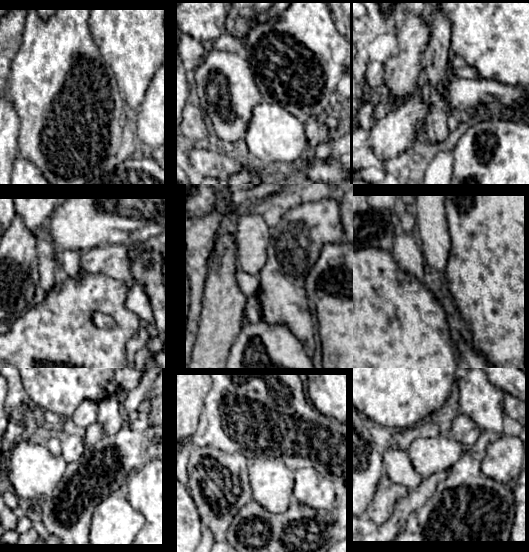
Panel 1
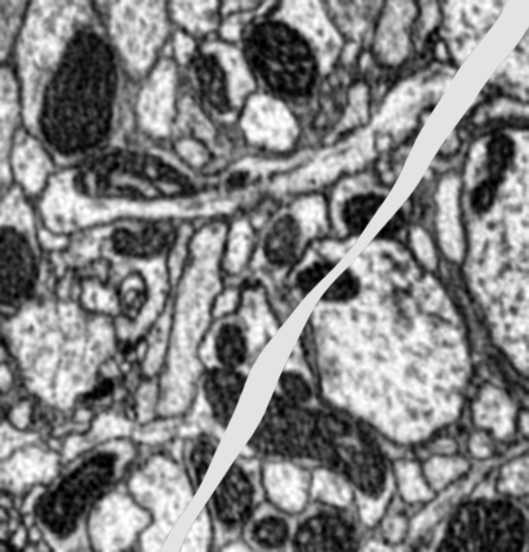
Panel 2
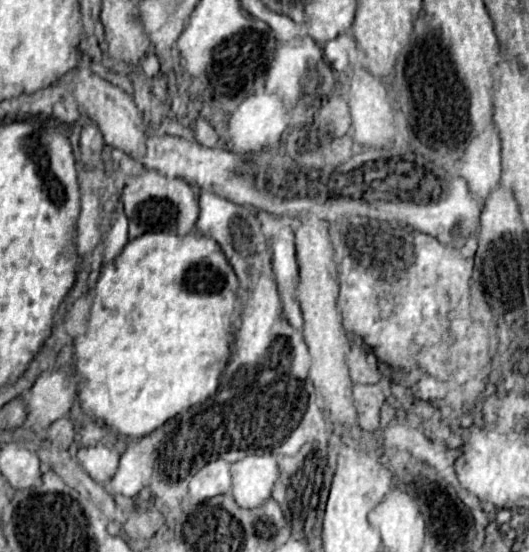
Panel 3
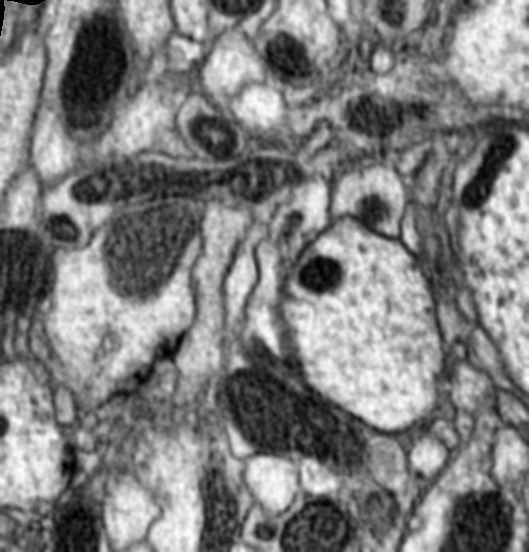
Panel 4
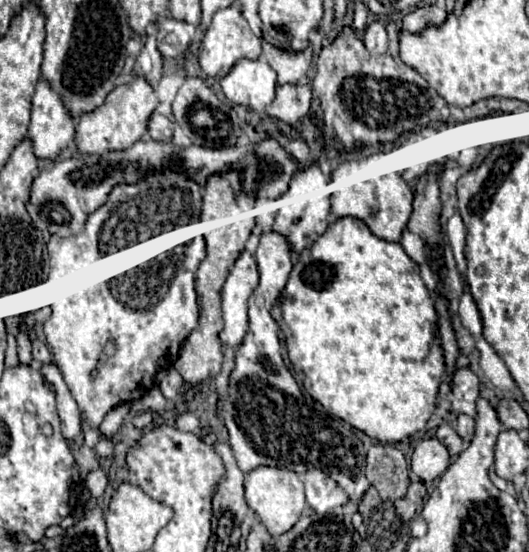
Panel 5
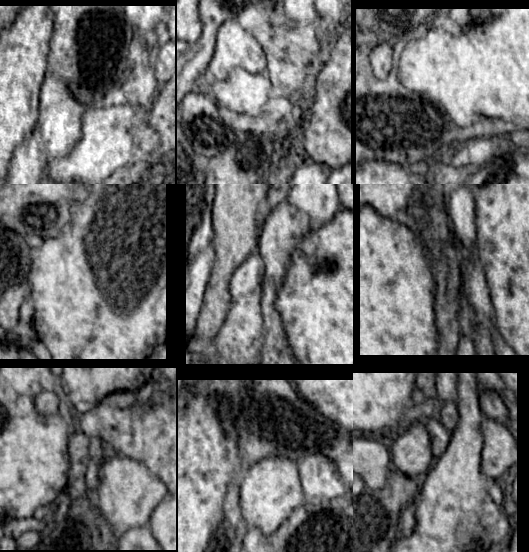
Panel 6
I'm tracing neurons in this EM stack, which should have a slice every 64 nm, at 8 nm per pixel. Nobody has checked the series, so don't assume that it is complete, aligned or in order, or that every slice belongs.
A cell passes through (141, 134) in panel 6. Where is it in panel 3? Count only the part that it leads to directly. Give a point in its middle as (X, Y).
(341, 149)

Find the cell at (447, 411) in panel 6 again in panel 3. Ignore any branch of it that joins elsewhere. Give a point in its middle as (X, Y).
(60, 433)

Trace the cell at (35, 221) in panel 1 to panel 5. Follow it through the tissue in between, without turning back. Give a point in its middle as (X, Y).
(52, 127)

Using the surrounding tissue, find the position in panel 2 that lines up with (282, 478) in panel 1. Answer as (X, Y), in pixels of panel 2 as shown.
(299, 478)

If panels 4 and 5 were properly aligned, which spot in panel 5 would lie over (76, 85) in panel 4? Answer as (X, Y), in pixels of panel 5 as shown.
(73, 74)

